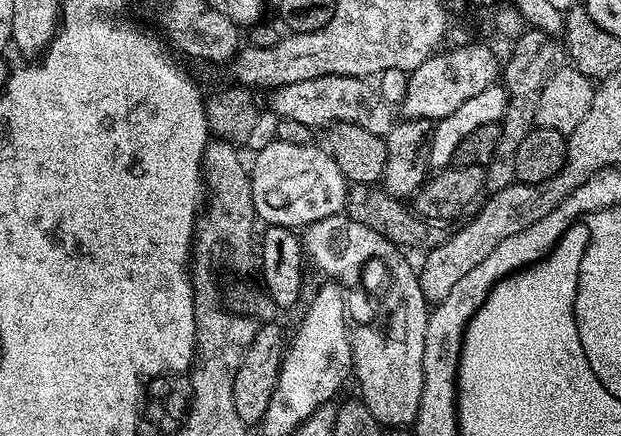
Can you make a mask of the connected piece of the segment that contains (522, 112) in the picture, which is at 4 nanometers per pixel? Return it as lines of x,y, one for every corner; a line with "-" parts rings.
525,28
519,37
515,38
516,54
503,66
502,81
508,90
508,102
504,112
504,120
499,122
500,138
496,141
496,150
492,153
492,162
487,162
484,171
484,188
489,194
497,193
507,185
516,181
514,171
514,155
522,144
522,139
536,125
536,108
538,99
542,99
542,87
554,79
558,70
565,68
566,49
559,40
540,29

